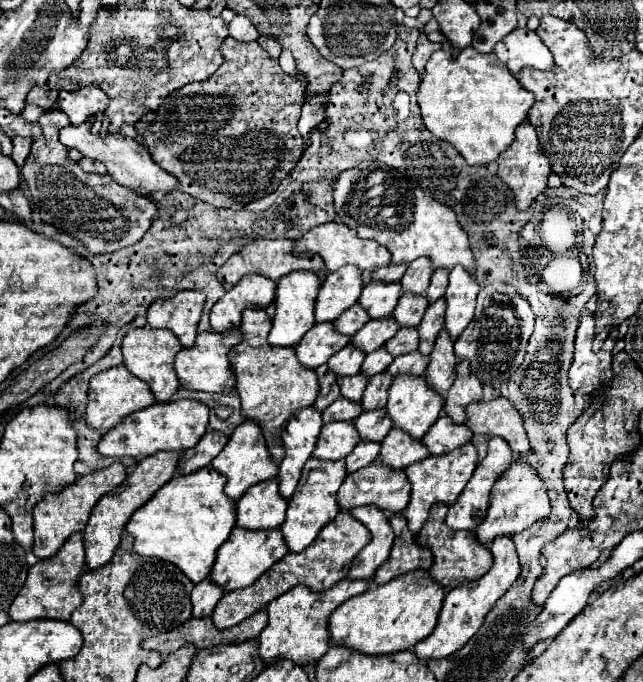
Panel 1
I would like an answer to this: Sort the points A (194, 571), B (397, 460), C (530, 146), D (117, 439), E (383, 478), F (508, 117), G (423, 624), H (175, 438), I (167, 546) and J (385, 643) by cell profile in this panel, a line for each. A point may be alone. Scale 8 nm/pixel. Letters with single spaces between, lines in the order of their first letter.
A I
B
C
D H
E
F
G J

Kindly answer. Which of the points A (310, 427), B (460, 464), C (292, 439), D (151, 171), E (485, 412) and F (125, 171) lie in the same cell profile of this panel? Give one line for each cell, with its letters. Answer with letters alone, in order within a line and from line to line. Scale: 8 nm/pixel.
A C
B
D F
E

